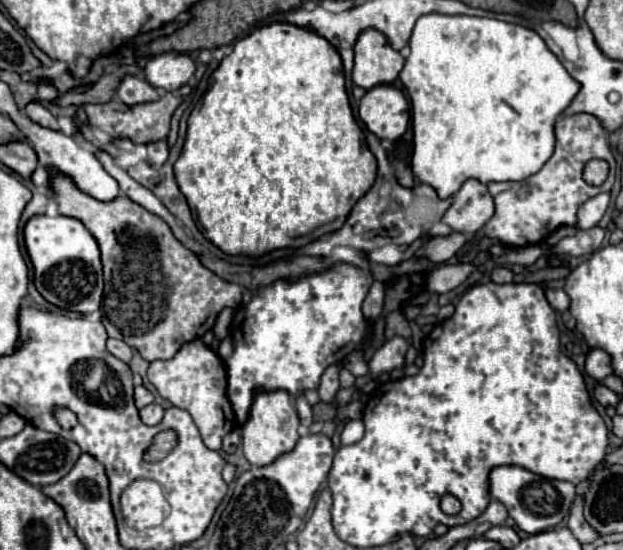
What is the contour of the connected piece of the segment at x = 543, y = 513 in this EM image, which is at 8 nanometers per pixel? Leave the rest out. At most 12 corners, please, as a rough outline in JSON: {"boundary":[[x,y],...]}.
{"boundary":[[519,466],[489,474],[491,496],[527,534],[563,522],[575,484]]}

